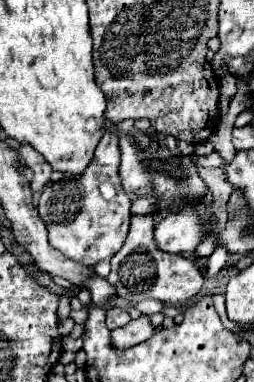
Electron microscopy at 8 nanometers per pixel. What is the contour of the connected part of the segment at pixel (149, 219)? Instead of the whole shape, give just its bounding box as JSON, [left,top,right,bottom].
[108,215,204,305]

